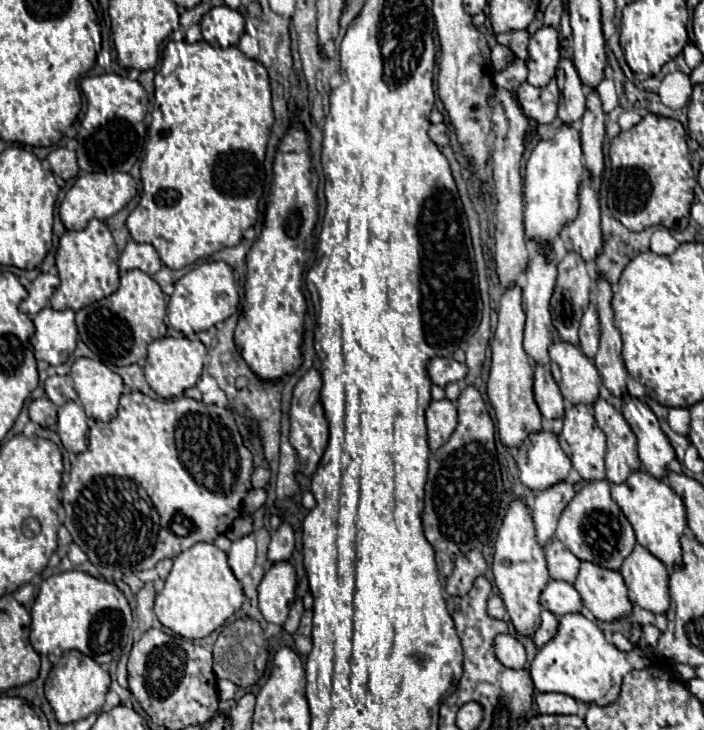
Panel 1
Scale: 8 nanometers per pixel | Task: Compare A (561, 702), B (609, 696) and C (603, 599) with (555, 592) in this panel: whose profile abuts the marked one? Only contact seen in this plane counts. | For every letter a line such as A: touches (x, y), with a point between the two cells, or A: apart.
A: apart
B: touches (562, 615)
C: touches (578, 594)

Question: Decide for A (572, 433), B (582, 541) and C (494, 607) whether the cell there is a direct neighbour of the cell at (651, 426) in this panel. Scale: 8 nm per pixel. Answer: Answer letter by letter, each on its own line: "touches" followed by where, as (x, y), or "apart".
A: apart
B: apart
C: apart

